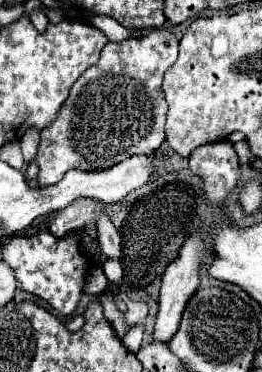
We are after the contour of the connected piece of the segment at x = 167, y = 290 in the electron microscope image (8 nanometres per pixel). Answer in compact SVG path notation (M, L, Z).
M190 235L182 249L180 249L180 257L176 261L172 261L168 265L168 269L164 271L162 275L162 287L160 287L160 309L158 309L158 315L156 315L156 323L154 323L154 331L152 331L152 337L154 341L160 341L160 343L168 343L172 339L172 335L178 331L180 327L180 317L182 317L182 311L188 303L188 299L196 293L198 289L198 267L200 267L200 257L202 257L202 239L198 235Z

